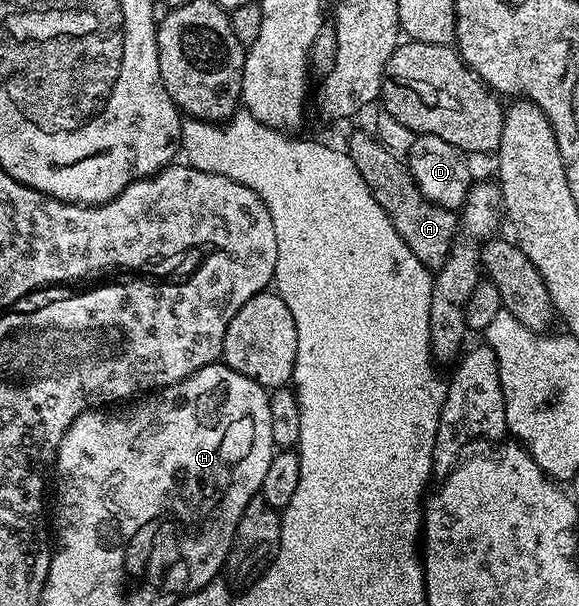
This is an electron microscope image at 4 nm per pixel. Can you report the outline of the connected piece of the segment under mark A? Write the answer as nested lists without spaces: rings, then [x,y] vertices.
[[[374,132],[353,134],[345,144],[345,151],[353,159],[353,167],[361,171],[361,179],[365,179],[365,187],[369,187],[373,199],[381,203],[381,211],[389,215],[389,223],[397,227],[397,235],[405,239],[405,247],[409,247],[427,269],[437,271],[441,268],[461,233],[456,210],[425,199],[407,168],[406,160],[383,145]]]

